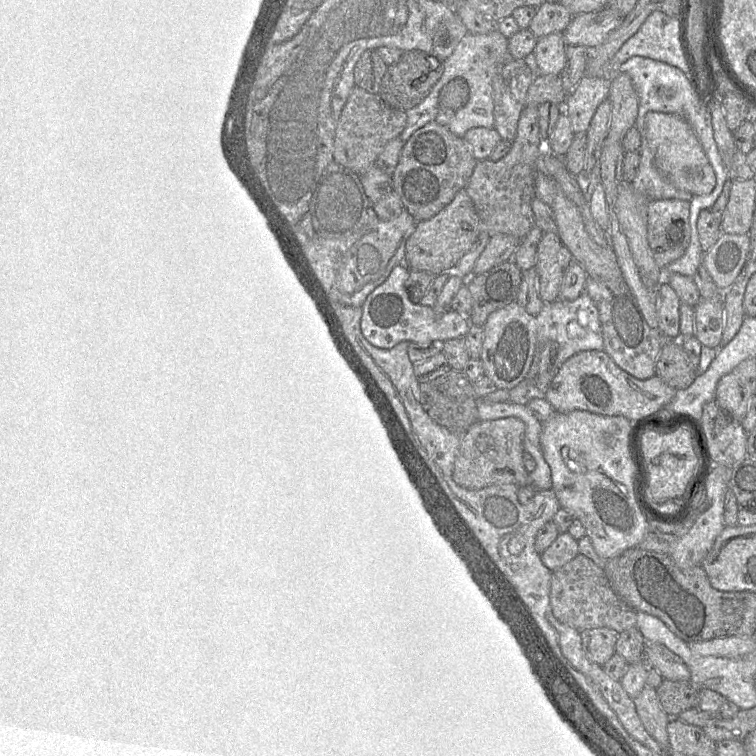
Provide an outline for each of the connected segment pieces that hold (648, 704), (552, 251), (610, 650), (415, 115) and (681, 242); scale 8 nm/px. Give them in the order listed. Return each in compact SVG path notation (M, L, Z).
M645 685L644 688L641 690L641 692L633 699L637 713L646 729L646 731L666 750L669 752L669 738L668 738L668 723L670 721L670 718L676 718L676 717L670 717L662 708L659 697L657 694L657 689Z
M543 233L538 245L535 270L539 296L543 303L547 303L559 298L565 272L574 260L558 234Z
M607 627L583 630L582 646L587 658L603 666L616 653L618 635L616 630Z
M434 85L428 96L417 106L407 111L407 122L400 138L404 143L420 128L435 121L439 105L439 94L443 87Z
M650 200L647 238L654 260L661 269L685 253L691 235L689 215L689 201Z

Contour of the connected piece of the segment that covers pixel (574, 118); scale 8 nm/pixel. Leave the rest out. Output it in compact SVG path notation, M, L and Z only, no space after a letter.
M584 75L568 94L562 107L575 135L586 134L598 106L608 98L609 90L610 78Z

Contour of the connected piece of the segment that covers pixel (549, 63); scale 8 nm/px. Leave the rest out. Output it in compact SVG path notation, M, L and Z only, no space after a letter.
M552 33L540 39L534 49L540 75L560 75L566 65L567 45L563 33Z

